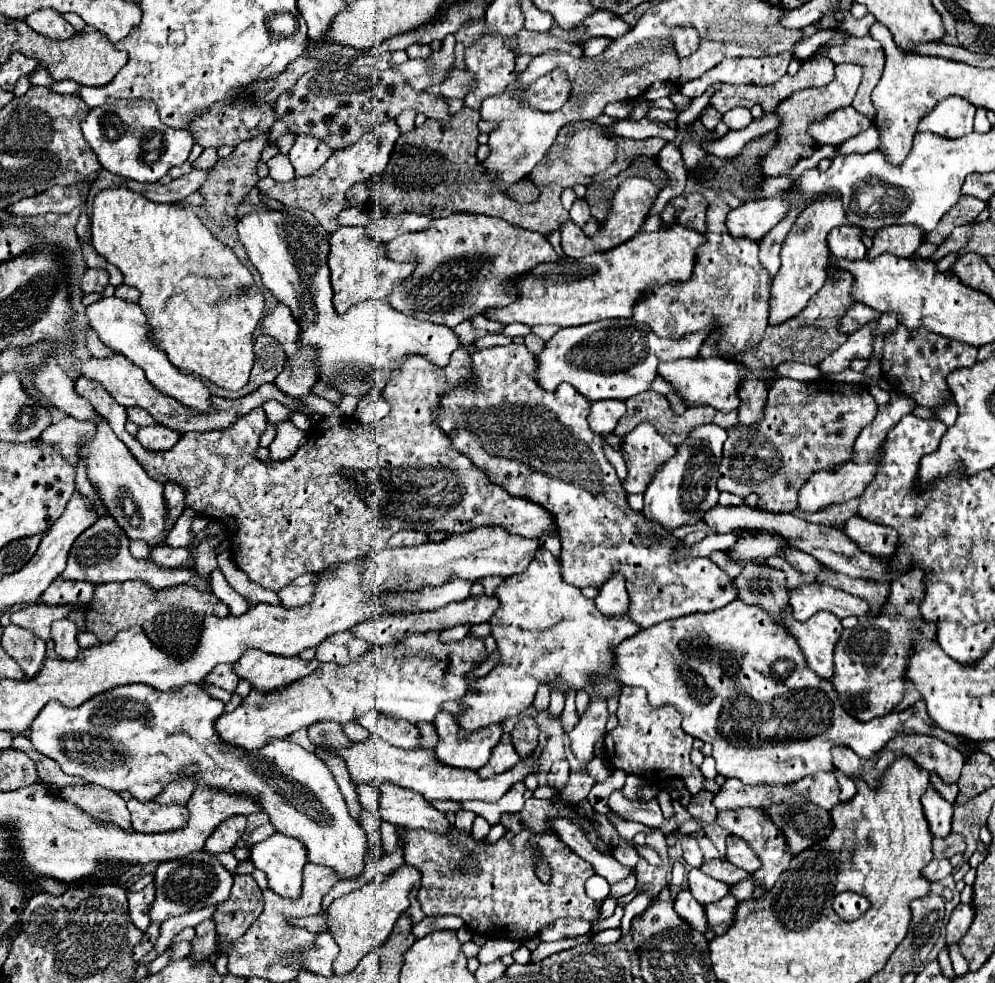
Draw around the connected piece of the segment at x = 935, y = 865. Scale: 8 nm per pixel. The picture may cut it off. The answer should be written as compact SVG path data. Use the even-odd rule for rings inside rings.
M931 860L923 870L921 874L929 880L929 882L939 882L943 880L945 876L949 876L953 872L953 866L949 864L949 860Z

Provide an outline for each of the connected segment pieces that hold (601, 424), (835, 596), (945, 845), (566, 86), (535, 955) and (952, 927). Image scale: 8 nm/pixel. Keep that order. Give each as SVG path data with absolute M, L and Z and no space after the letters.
M601 400L591 404L589 426L597 434L609 434L615 430L619 418L625 414L625 402L621 400Z
M801 584L789 590L789 604L793 610L793 618L799 622L809 620L813 614L827 610L835 614L839 620L847 616L867 616L869 604L867 600L853 596L845 590L827 586L827 584Z
M959 834L933 840L933 858L951 858L953 854L965 852L965 840Z
M553 71L538 78L531 84L531 88L523 90L521 98L541 112L553 112L569 100L569 92L571 84L566 72Z
M589 931L587 934L577 938L565 938L565 940L557 940L557 942L549 942L549 944L541 942L531 952L531 962L541 962L541 960L545 960L547 956L551 956L555 952L561 952L561 950L567 950L567 948L573 948L573 946L579 946L579 944L587 942L593 935L594 933Z
M959 904L953 910L953 916L951 916L949 924L947 924L947 942L945 942L947 948L951 944L959 944L959 940L967 934L973 916L975 916L975 912L973 912L971 904Z

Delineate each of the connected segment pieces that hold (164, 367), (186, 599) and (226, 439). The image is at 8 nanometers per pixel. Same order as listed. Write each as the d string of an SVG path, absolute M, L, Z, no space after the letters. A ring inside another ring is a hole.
M103 298L103 300L87 306L87 316L89 316L93 330L99 334L99 338L105 344L109 344L113 350L117 350L119 354L127 356L133 364L137 364L159 392L183 402L185 406L197 408L201 412L209 412L209 408L211 408L209 390L203 386L203 382L199 378L193 378L193 376L177 370L169 362L165 352L161 352L161 348L157 348L157 344L153 344L153 340L149 340L149 324L145 320L145 314L139 304L125 302L121 298Z
M127 580L121 584L99 584L95 588L93 600L87 604L85 610L85 620L87 620L87 630L93 632L99 642L107 642L115 636L115 632L127 630L131 626L141 626L143 632L147 632L149 640L153 642L171 642L173 648L169 652L189 652L193 644L197 644L197 636L201 636L201 624L205 616L229 616L229 608L213 594L213 592L197 592L197 588L165 588L165 592L153 592L149 584L141 584L141 580Z
M465 346L451 354L447 368L437 368L427 360L413 356L395 376L391 376L385 386L385 400L391 404L391 412L383 420L363 424L355 418L325 416L323 422L313 426L309 440L299 448L299 452L295 452L293 458L287 458L285 464L265 464L253 452L259 448L261 432L265 430L265 414L261 408L247 414L227 430L187 432L171 450L149 452L125 430L125 408L117 404L101 384L89 378L79 378L75 382L75 392L89 400L89 404L109 420L113 432L131 448L131 454L151 478L163 484L181 484L187 492L187 506L195 508L197 514L203 514L209 520L225 520L225 526L229 526L229 552L249 580L269 590L281 590L301 574L319 572L321 568L327 568L339 560L357 560L371 550L385 548L387 540L399 530L459 534L477 526L501 524L511 534L539 538L549 530L549 524L555 524L555 518L539 504L509 496L509 492L493 484L485 472L481 472L467 456L453 448L449 436L433 422L441 396L449 388L465 382L475 382L471 354Z

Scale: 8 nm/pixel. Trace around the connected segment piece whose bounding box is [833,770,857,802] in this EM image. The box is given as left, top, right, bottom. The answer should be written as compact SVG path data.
M833 770L833 774L837 776L839 780L839 786L841 786L841 794L839 794L839 800L841 802L849 802L855 794L857 794L857 788L855 788L855 782L847 776L843 776L839 770Z

